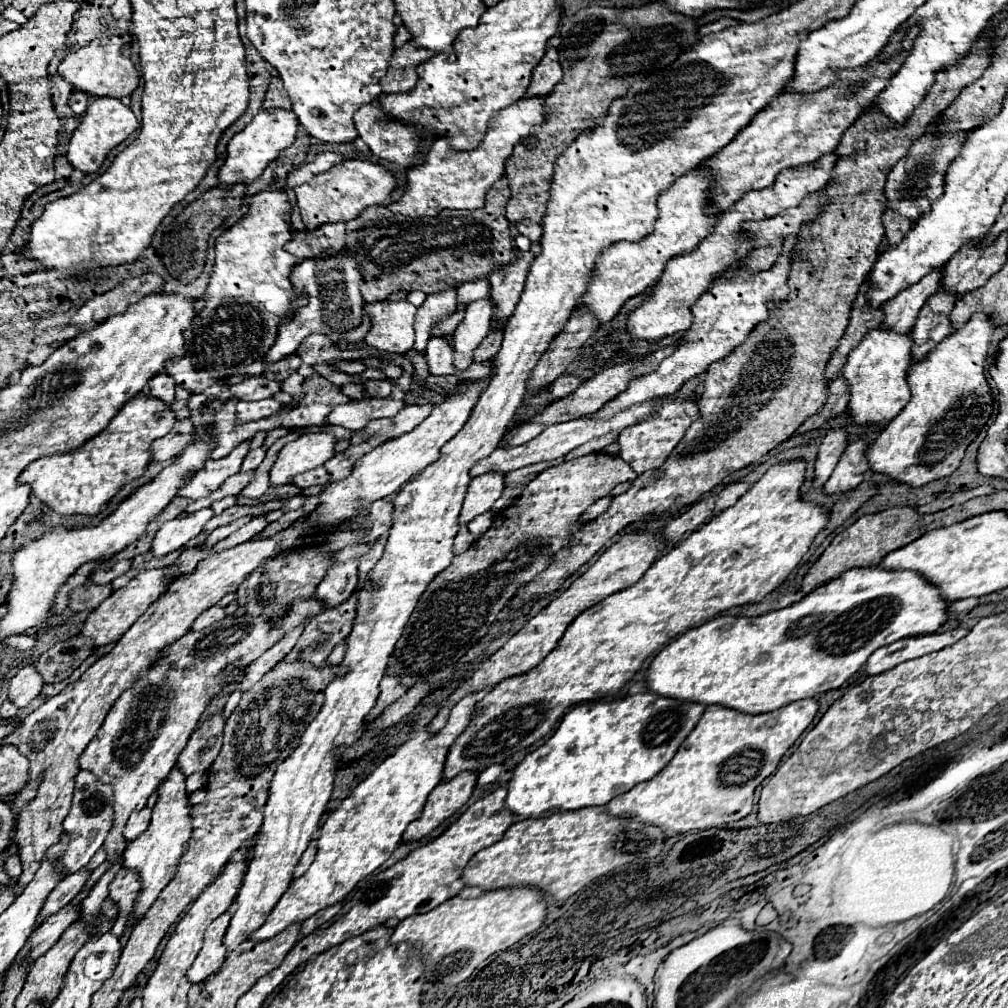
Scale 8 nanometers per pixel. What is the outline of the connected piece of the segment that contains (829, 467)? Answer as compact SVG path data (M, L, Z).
M845 429L827 431L827 435L823 437L823 441L819 445L819 453L817 453L817 461L815 461L813 487L823 487L827 483L827 479L831 477L837 461L843 455L845 447L847 447L847 433L845 433Z

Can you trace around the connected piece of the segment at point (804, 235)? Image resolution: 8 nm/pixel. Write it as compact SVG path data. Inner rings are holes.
M975 39L973 49L969 55L959 59L955 67L949 67L949 71L943 71L937 75L935 85L929 89L923 103L913 111L913 115L907 119L903 127L893 125L887 117L881 113L869 113L861 115L851 129L845 131L841 139L841 147L853 147L851 153L839 159L835 165L833 175L837 177L837 183L831 185L827 191L833 197L833 203L819 215L819 219L799 233L799 243L795 247L795 255L791 257L791 273L789 273L789 297L781 303L769 303L769 319L759 323L755 331L747 337L747 341L739 347L735 347L727 357L721 361L715 361L707 373L705 373L705 393L699 399L701 419L697 419L685 433L685 437L679 441L675 451L669 455L667 463L659 467L657 471L647 471L639 475L629 491L615 497L609 509L599 515L595 521L583 525L583 529L575 531L571 535L569 547L563 547L559 553L553 555L551 563L545 571L535 575L529 583L517 589L517 595L509 601L511 609L521 609L525 603L547 597L561 589L563 581L579 571L581 565L585 565L595 553L599 553L611 537L621 533L625 527L637 521L645 521L659 513L677 513L687 505L697 503L705 493L713 491L715 487L723 485L725 477L731 473L749 467L753 463L759 463L763 455L767 455L771 449L775 449L779 443L787 441L811 415L817 415L827 399L827 381L825 381L825 367L831 361L833 349L839 345L839 339L849 323L849 301L853 295L857 295L859 285L865 281L869 269L873 267L873 261L877 259L877 249L883 239L885 227L883 227L883 211L885 211L885 181L887 173L893 169L893 165L903 159L915 139L923 135L927 129L927 123L931 119L939 117L961 93L963 87L967 87L971 81L979 79L989 63L989 41L987 39ZM815 327L823 327L823 331L815 331Z

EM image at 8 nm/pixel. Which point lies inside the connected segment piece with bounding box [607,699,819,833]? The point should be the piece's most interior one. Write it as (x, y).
(710, 784)

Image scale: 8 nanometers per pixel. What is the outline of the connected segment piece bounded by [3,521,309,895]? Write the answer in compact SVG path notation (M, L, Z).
M301 521L283 529L273 537L251 539L227 551L205 557L203 561L199 561L193 573L175 579L175 583L169 585L167 593L161 595L155 603L151 603L151 607L131 625L131 629L123 633L123 637L109 655L101 657L95 665L91 665L81 675L79 681L67 685L59 695L47 699L37 711L33 711L29 717L21 721L17 731L13 731L3 741L3 745L13 745L19 749L19 753L27 757L31 757L35 751L41 749L41 769L47 769L51 763L51 773L43 773L43 783L39 785L35 799L23 809L23 815L19 817L17 823L15 843L19 847L19 857L23 861L23 873L17 879L15 895L21 895L25 885L33 879L35 871L41 867L47 849L55 845L63 835L63 819L69 813L75 791L75 775L79 773L77 759L85 751L89 741L95 737L107 711L111 709L111 703L115 703L115 699L125 691L125 687L131 687L131 683L135 683L143 667L151 667L151 659L157 659L163 647L185 635L191 629L193 621L205 609L217 605L227 593L237 591L239 585L253 571L261 569L267 563L267 559L283 555L295 547L307 545L309 543L307 539L309 539L309 523Z

